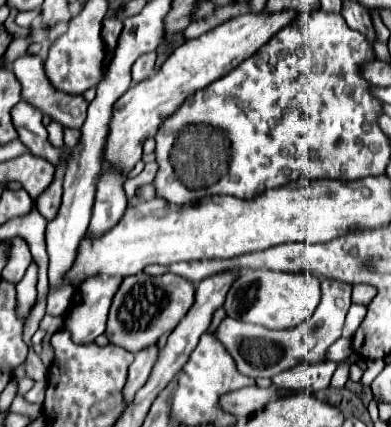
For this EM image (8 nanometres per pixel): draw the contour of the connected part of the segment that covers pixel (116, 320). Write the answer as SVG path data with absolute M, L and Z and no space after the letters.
M139 273L135 277L123 279L107 321L107 339L113 345L119 345L131 353L139 353L141 349L147 349L155 345L165 333L171 333L179 321L187 315L187 311L195 303L195 283L173 275L163 273L159 277L151 277L145 273Z

